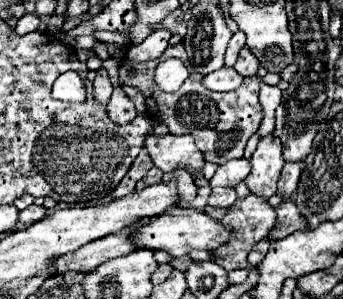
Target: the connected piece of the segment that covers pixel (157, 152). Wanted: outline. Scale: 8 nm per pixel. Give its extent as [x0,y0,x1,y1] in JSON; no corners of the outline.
[145,134,205,174]

